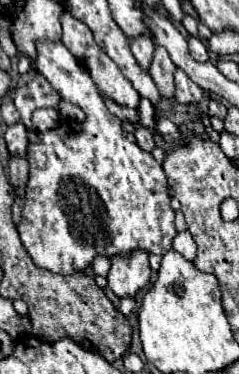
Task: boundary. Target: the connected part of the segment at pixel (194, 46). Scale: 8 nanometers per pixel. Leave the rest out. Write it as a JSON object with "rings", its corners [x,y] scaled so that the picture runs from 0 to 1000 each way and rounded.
{"rings":[[[791,99],[791,136],[816,163],[874,163],[874,136],[833,99]]]}

